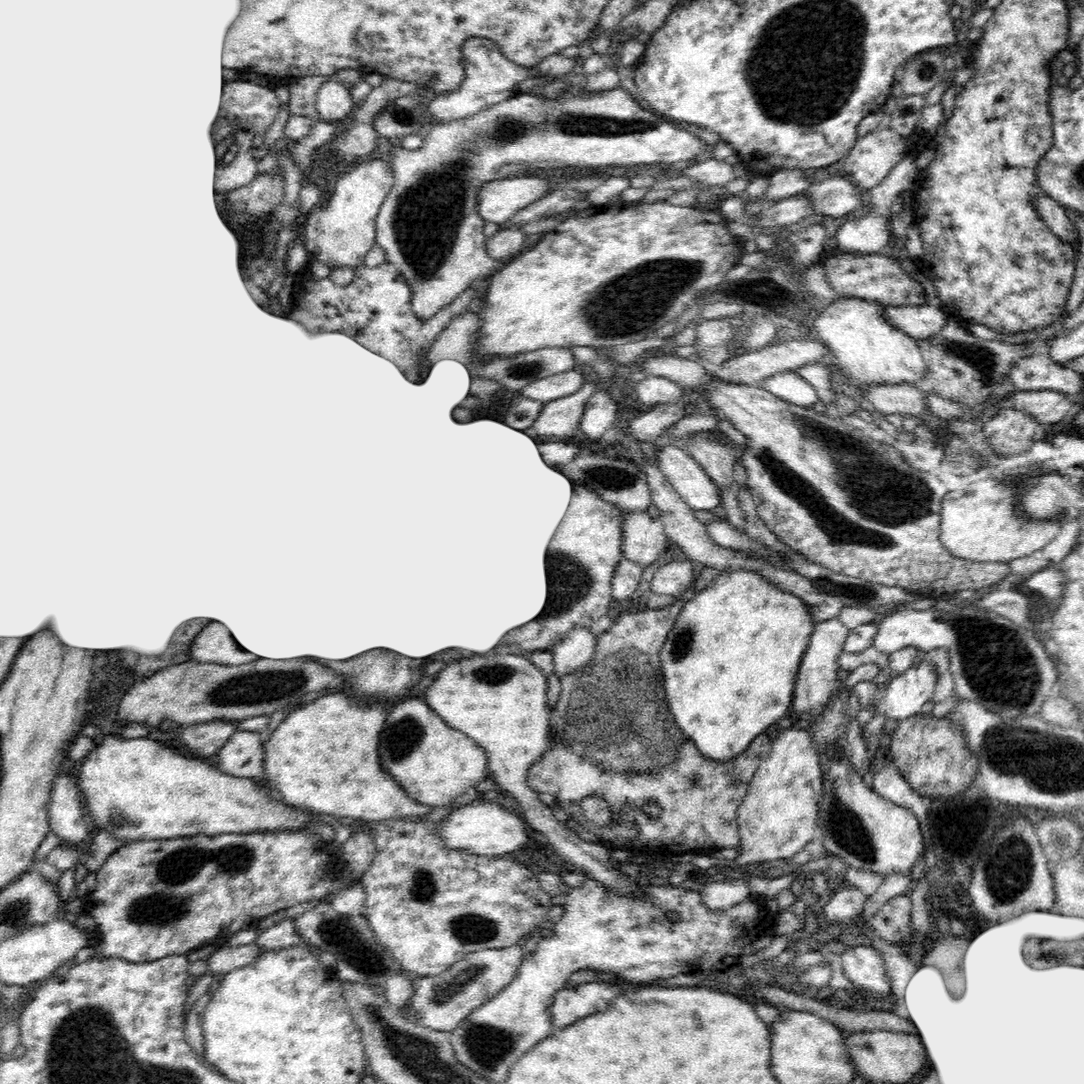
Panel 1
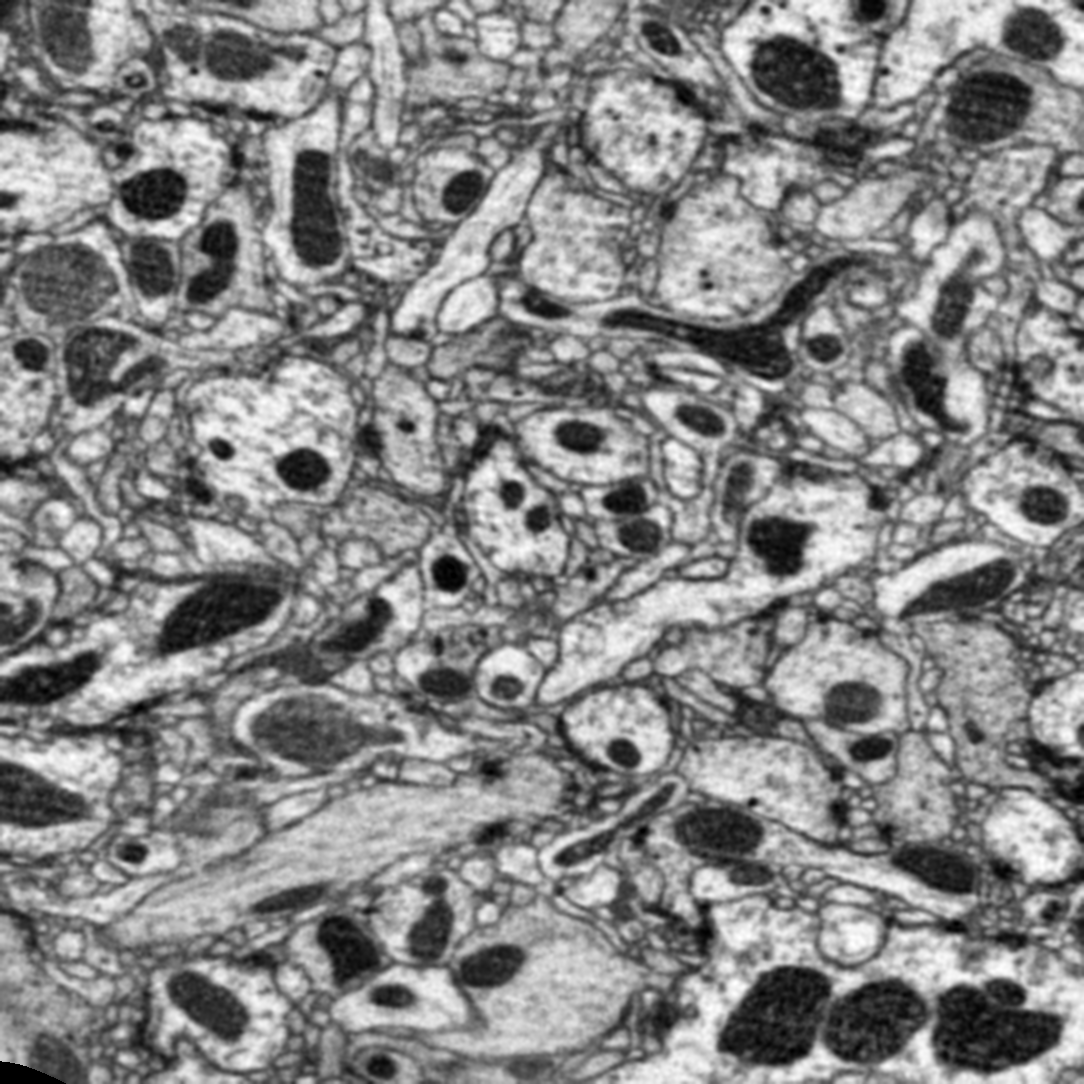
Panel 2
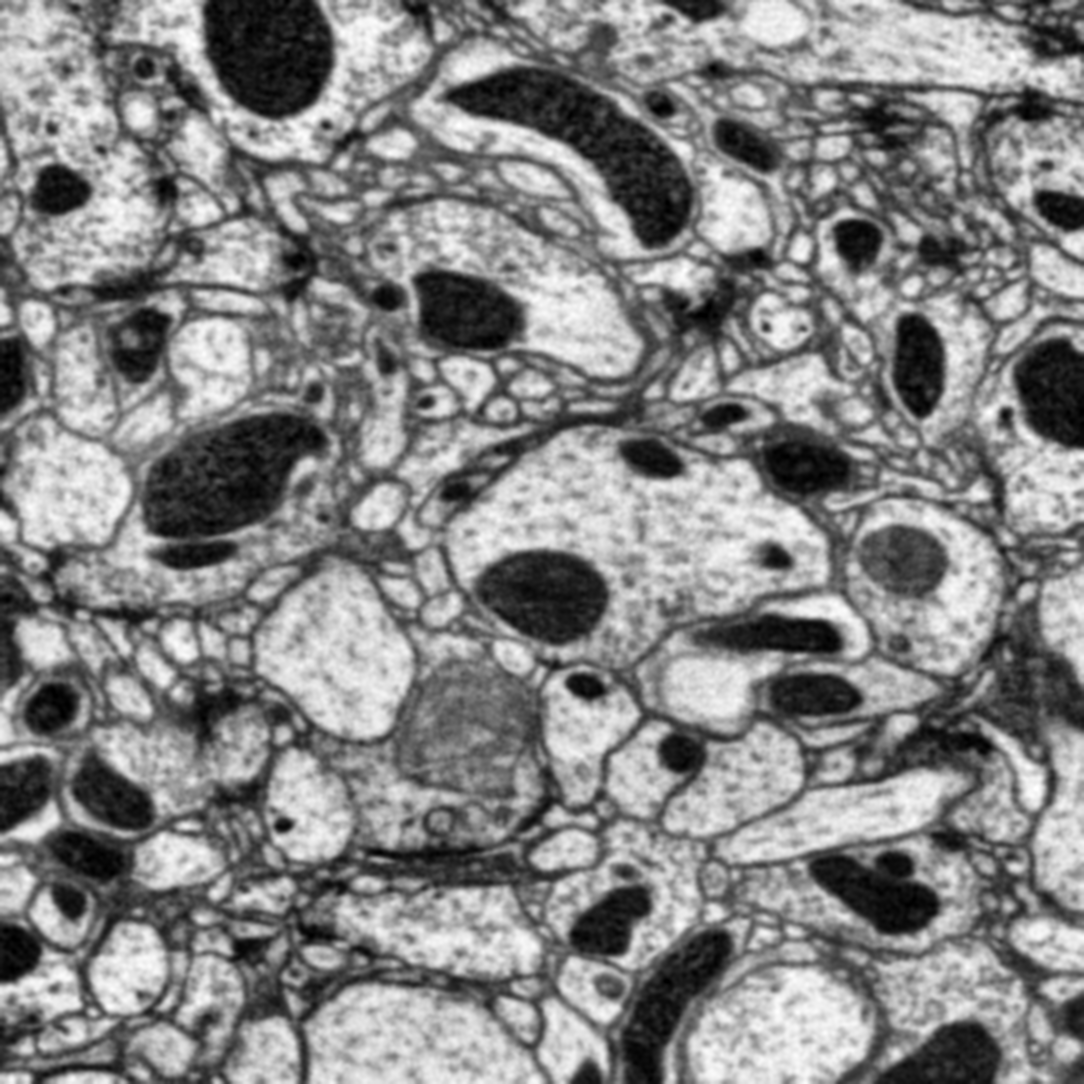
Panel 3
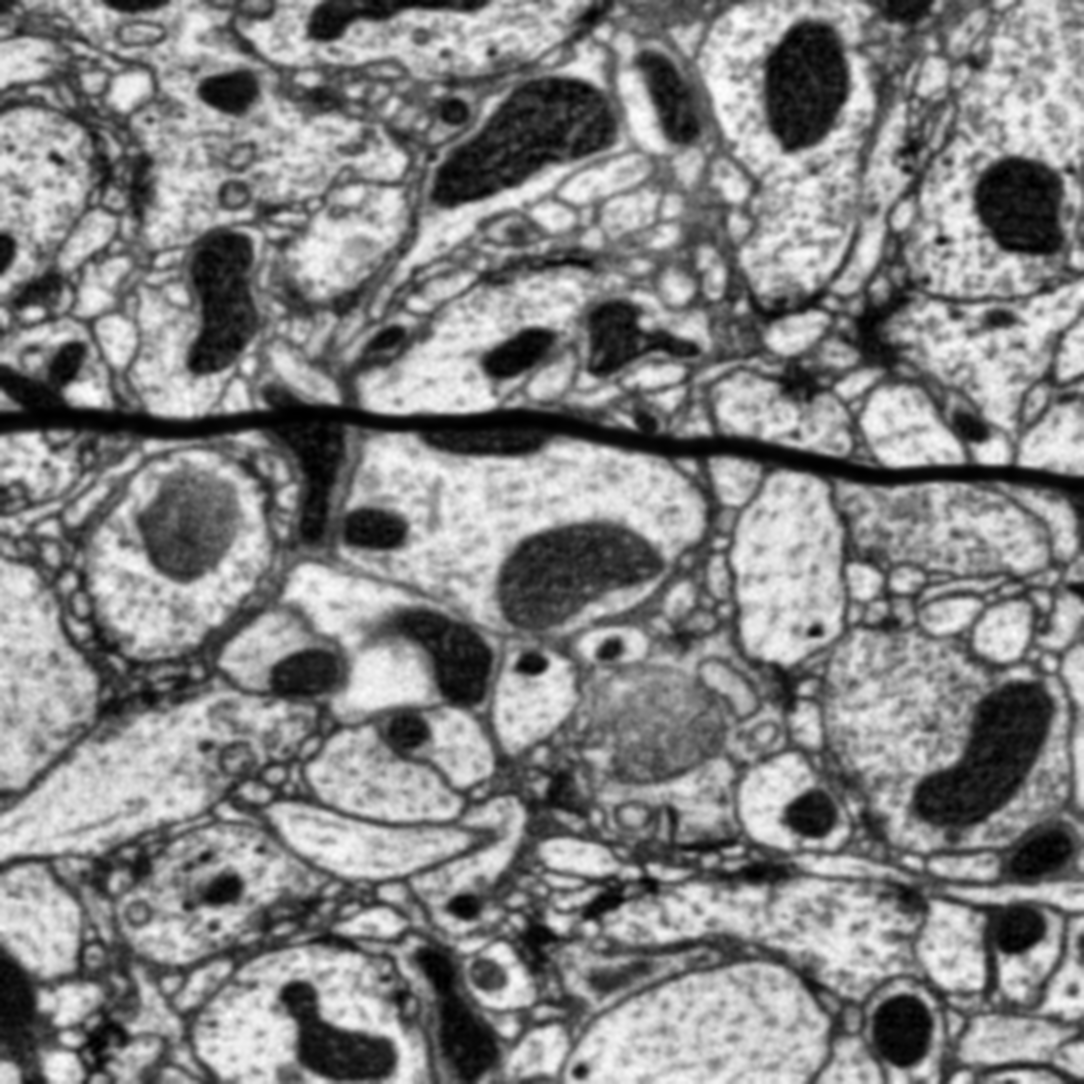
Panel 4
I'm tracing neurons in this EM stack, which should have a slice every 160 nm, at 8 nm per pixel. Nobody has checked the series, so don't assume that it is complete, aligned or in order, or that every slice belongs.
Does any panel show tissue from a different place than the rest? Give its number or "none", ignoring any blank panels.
2

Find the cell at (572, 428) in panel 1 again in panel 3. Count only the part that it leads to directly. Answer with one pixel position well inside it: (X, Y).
(500, 410)

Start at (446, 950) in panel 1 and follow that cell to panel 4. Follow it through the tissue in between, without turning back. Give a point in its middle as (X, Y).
(458, 898)

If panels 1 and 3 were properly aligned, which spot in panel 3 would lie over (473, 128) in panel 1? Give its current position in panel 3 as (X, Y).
(609, 112)

